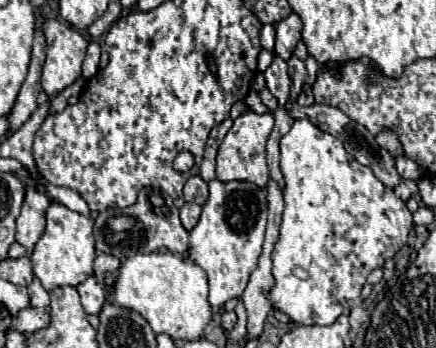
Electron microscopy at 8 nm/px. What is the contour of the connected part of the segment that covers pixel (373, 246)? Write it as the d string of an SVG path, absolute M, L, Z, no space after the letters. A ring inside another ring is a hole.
M297 119L291 131L281 137L281 173L285 179L285 211L279 241L271 253L275 285L265 291L265 297L273 309L287 311L297 325L331 325L339 315L349 315L355 305L363 303L361 287L367 275L383 267L383 263L393 259L407 243L413 215L405 201L399 199L393 189L385 187L371 169L365 169L365 165L349 155L337 137L323 133L305 119ZM297 267L301 267L301 279L293 275Z

